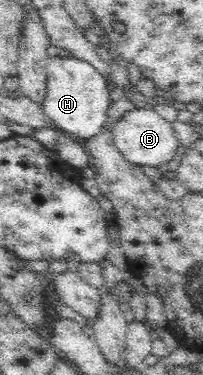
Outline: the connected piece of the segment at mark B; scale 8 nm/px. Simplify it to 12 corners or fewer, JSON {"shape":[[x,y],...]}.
{"shape":[[153,109],[128,111],[111,134],[122,157],[158,168],[179,147]]}

